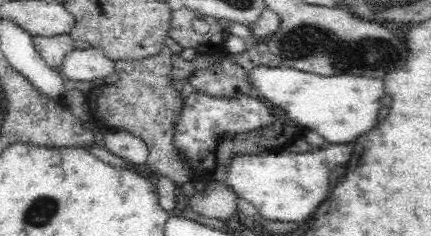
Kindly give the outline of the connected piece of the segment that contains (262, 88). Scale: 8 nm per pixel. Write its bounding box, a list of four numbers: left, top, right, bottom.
[246,67,384,144]

